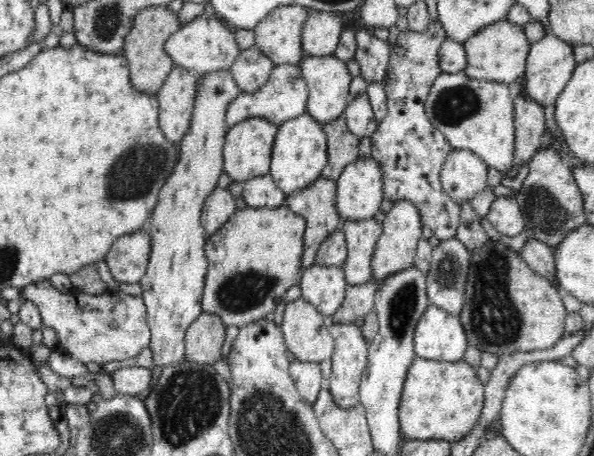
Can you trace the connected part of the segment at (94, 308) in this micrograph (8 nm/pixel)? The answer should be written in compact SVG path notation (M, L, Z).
M49 280L28 284L23 292L39 308L45 331L58 338L56 348L89 367L136 358L149 346L151 332L142 296L113 292L97 296L79 290L64 293L51 286Z

